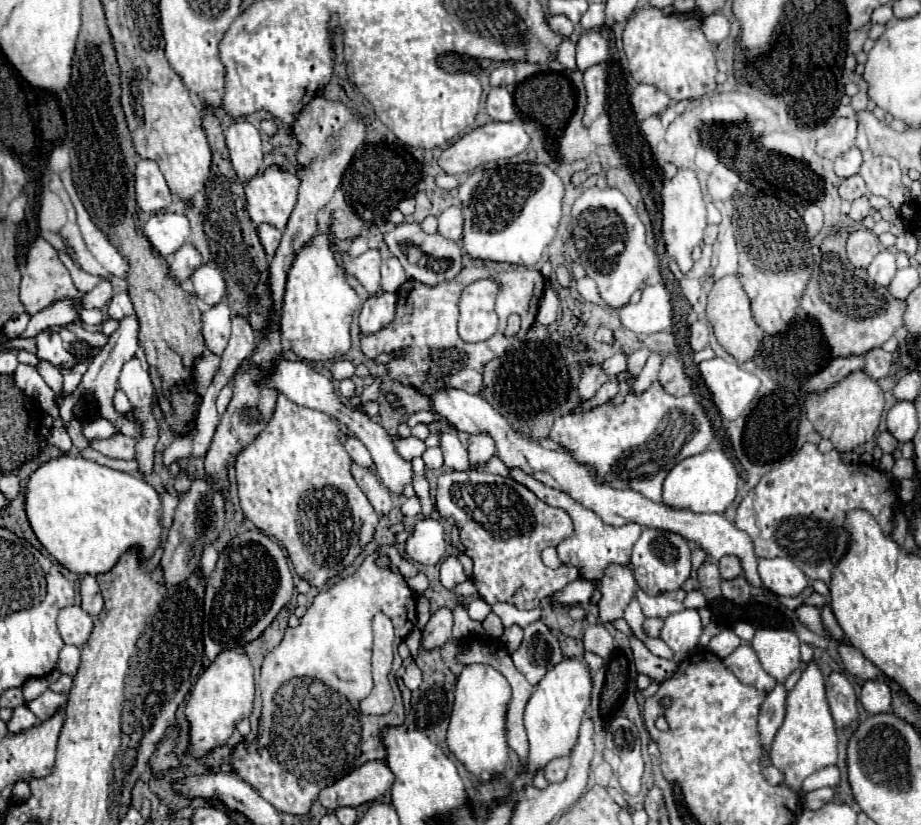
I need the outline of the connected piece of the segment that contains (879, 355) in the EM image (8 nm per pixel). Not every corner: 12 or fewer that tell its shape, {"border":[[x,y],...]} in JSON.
{"border":[[872,349],[866,355],[866,371],[872,379],[888,375],[890,353]]}

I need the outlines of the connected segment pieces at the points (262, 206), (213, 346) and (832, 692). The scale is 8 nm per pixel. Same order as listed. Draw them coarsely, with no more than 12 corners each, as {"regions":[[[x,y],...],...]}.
{"regions":[[[276,165],[244,185],[250,219],[284,229],[300,177]],[[226,303],[202,313],[202,335],[212,353],[222,355],[230,339]],[[828,675],[826,697],[838,727],[858,717],[854,687]]]}

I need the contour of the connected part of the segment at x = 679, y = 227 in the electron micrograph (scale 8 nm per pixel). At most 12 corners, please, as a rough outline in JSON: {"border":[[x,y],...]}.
{"border":[[692,171],[662,189],[662,237],[682,273],[702,243],[706,203]]}

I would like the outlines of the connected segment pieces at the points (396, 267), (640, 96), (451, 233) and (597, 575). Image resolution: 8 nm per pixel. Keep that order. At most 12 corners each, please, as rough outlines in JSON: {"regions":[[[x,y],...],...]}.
{"regions":[[[396,257],[382,263],[382,289],[396,293],[406,275]],[[654,85],[634,89],[630,103],[636,119],[662,113],[670,99]],[[450,207],[438,217],[438,233],[462,237],[462,211]],[[518,467],[508,477],[538,499],[568,511],[574,537],[558,557],[600,581],[608,565],[630,565],[640,525],[606,525],[568,493]]]}

